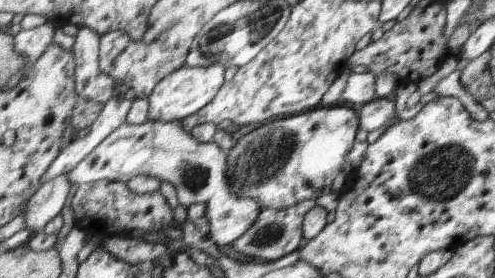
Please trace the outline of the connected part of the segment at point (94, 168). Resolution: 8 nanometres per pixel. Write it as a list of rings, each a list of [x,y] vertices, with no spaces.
[[[146,120],[138,126],[122,122],[70,171],[70,184],[80,187],[80,184],[96,183],[102,179],[126,183],[133,176],[142,174],[172,183],[181,206],[188,208],[192,204],[206,203],[205,216],[210,223],[208,238],[218,247],[231,244],[244,235],[264,210],[260,200],[239,198],[232,191],[226,175],[226,151],[213,140],[196,140],[178,120]]]

